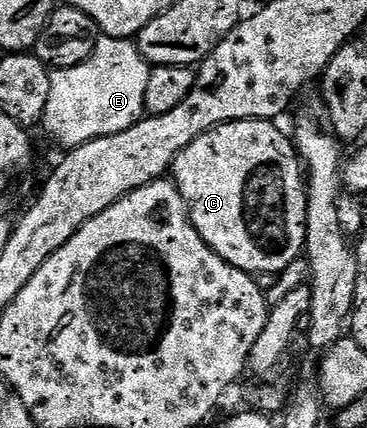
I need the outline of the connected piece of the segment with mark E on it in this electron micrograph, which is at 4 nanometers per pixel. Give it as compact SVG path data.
M101 35L94 46L94 54L86 58L86 62L78 62L78 66L58 68L50 78L50 99L46 102L46 110L42 128L48 131L48 136L56 144L61 144L64 150L71 150L90 142L94 138L102 138L110 134L118 134L122 130L130 130L146 113L146 81L150 79L152 68L139 47L131 39L119 40L113 36Z

